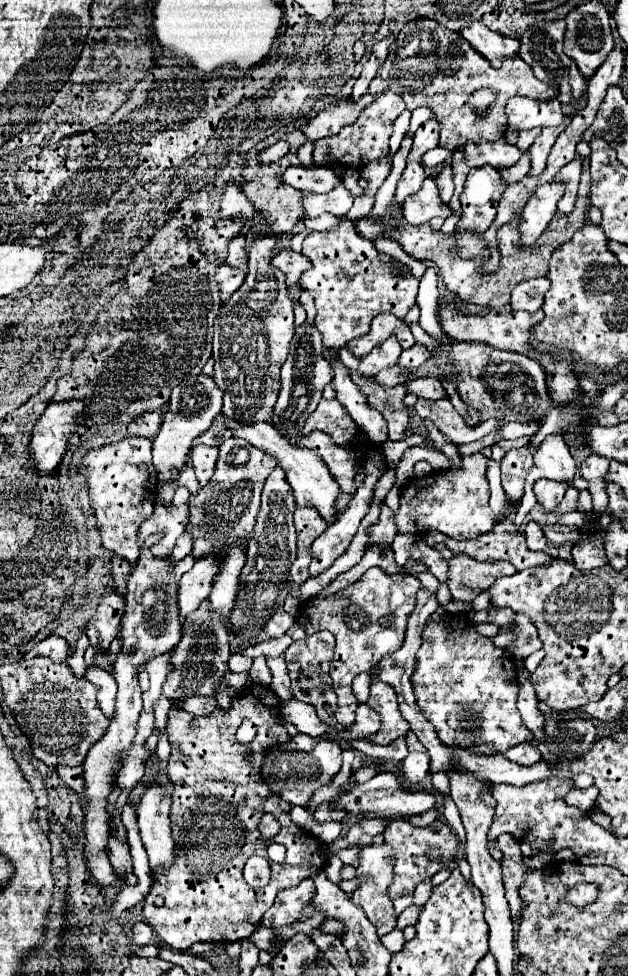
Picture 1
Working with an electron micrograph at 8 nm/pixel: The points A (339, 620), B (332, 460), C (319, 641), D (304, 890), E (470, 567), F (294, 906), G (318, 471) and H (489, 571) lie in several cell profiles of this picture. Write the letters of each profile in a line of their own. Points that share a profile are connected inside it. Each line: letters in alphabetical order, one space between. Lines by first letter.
A
B
C
D F
E H
G

